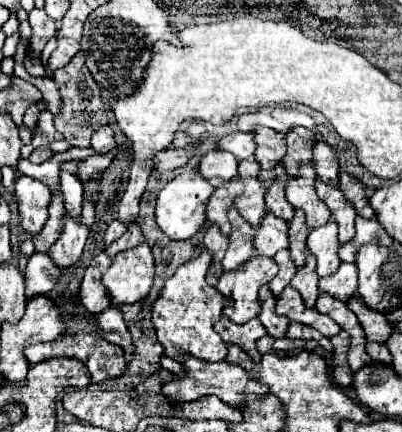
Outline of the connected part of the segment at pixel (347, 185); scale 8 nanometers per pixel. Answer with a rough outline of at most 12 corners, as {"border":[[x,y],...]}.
{"border":[[341,172],[339,188],[359,216],[375,218],[365,186]]}

